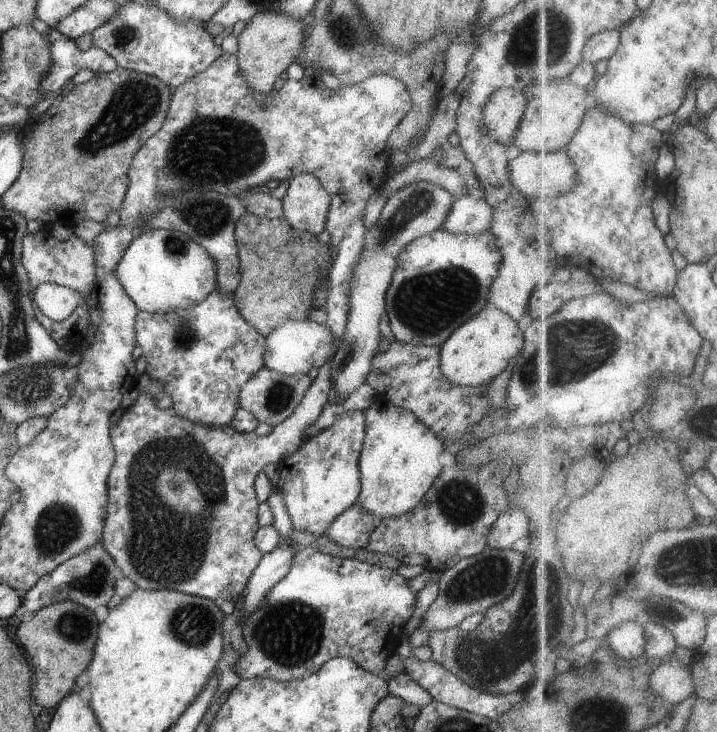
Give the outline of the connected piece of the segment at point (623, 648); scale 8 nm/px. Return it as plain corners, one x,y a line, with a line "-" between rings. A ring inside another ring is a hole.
634,621
624,623
621,627
614,629
607,640
617,656
626,661
647,654
649,640
642,623

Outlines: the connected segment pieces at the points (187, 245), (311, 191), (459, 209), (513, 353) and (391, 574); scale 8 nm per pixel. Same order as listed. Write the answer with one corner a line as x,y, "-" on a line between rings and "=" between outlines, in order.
174,229
136,234
117,266
117,277
139,311
167,313
201,303
217,288
217,262
193,238
=
302,173
289,179
281,201
283,217
291,227
313,235
325,230
331,196
314,175
=
469,194
460,199
455,199
452,208
442,223
441,228
455,235
477,235
478,233
488,231
493,217
493,208
483,199
477,200
=
484,307
459,326
439,346
443,375
454,384
464,386
488,385
521,353
523,327
502,309
=
298,547
298,552
295,555
295,560
290,567
290,570
278,581
267,593
262,604
251,612
243,622
243,636
247,644
245,653
242,653
236,661
233,670
241,679
250,679
252,677
269,678
277,681
288,682
294,679
305,679
307,676
314,674
327,660
334,657
346,657
353,660
360,668
371,672
378,676
384,676
384,667
387,660
397,650
400,640
402,640
405,632
404,625
408,622
409,616
413,613
416,595
409,587
409,582
402,577
393,567
379,567
373,564
368,564
356,559
341,559
326,553
320,552
316,547

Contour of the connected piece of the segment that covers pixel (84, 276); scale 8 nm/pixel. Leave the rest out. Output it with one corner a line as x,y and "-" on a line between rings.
48,230
26,233
23,238
22,262
29,276
29,283
34,290
40,283
54,283
65,286
79,293
90,293
95,284
95,254
93,247
72,235
70,240
60,242
50,235

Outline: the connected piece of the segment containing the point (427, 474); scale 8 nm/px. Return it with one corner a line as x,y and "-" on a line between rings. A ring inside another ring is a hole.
380,396
364,410
364,416
365,437
359,458
361,491
358,502
380,521
386,517
395,517
411,511
424,498
432,483
442,472
442,458
446,454
445,442
413,412
392,404
384,396

